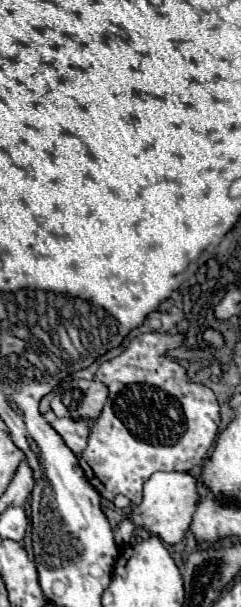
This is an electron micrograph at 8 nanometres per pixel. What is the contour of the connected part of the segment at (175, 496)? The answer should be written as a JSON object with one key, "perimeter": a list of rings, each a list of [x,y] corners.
{"perimeter":[[[155,472],[145,482],[143,502],[137,508],[133,508],[131,520],[125,520],[117,526],[117,530],[115,530],[117,544],[129,542],[129,538],[133,536],[133,530],[137,526],[157,534],[167,544],[179,544],[191,528],[193,512],[195,512],[197,500],[199,500],[199,486],[197,484],[199,484],[199,480],[191,472]]]}

